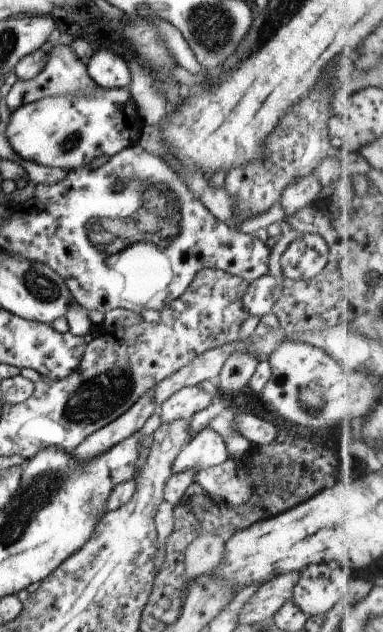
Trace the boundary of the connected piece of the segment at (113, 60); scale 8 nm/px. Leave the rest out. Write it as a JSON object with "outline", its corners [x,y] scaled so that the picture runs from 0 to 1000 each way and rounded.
{"outline":[[[287,76],[245,82],[227,98],[227,116],[261,139],[337,139],[345,130],[337,100]]]}

